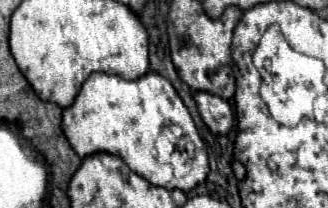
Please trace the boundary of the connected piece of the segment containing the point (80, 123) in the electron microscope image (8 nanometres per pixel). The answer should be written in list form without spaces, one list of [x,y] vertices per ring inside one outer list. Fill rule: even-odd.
[[[105,72],[91,74],[83,82],[75,102],[63,110],[61,126],[65,138],[81,158],[91,156],[95,152],[111,152],[113,156],[123,158],[133,172],[139,172],[139,176],[151,180],[151,184],[167,190],[181,188],[183,192],[189,192],[209,174],[207,150],[201,136],[197,134],[189,110],[185,108],[171,82],[157,72],[147,72],[137,80],[125,80],[121,76]],[[173,124],[183,128],[185,138],[195,148],[189,168],[179,172],[171,164],[161,164],[157,160],[155,148],[155,140],[163,132],[163,128]]]

